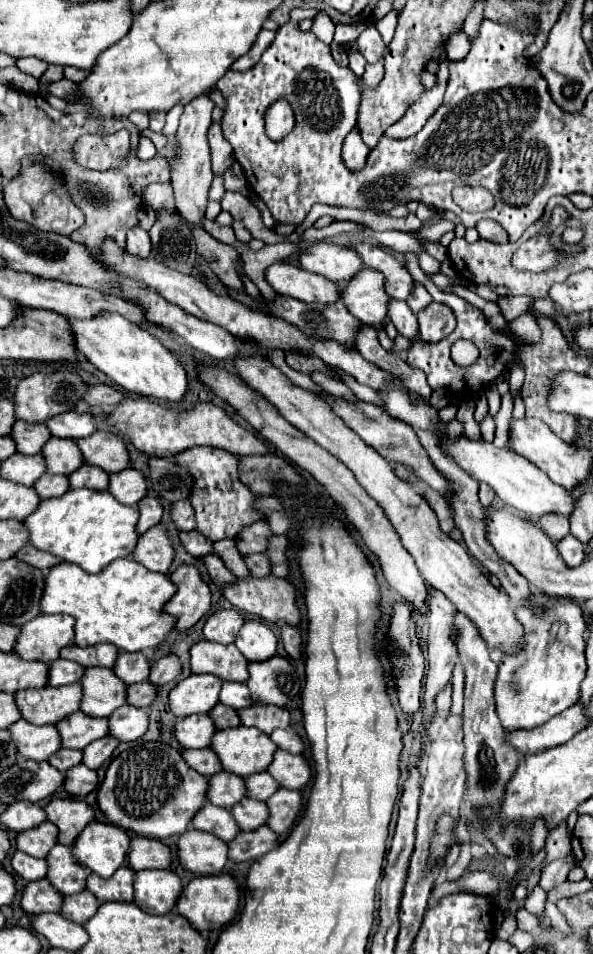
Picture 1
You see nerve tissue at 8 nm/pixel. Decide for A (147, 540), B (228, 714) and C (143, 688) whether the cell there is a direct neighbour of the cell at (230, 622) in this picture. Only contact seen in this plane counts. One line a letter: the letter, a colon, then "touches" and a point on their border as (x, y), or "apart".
A: apart
B: apart
C: apart

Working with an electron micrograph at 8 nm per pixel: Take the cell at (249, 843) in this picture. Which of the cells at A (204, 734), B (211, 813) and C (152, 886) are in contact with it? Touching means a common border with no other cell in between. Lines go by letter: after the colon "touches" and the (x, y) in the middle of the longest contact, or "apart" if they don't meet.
A: apart
B: touches (233, 837)
C: apart

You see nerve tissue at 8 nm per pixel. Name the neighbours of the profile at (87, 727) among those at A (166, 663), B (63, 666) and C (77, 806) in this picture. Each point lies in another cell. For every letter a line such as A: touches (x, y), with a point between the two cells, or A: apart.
A: apart
B: apart
C: apart

